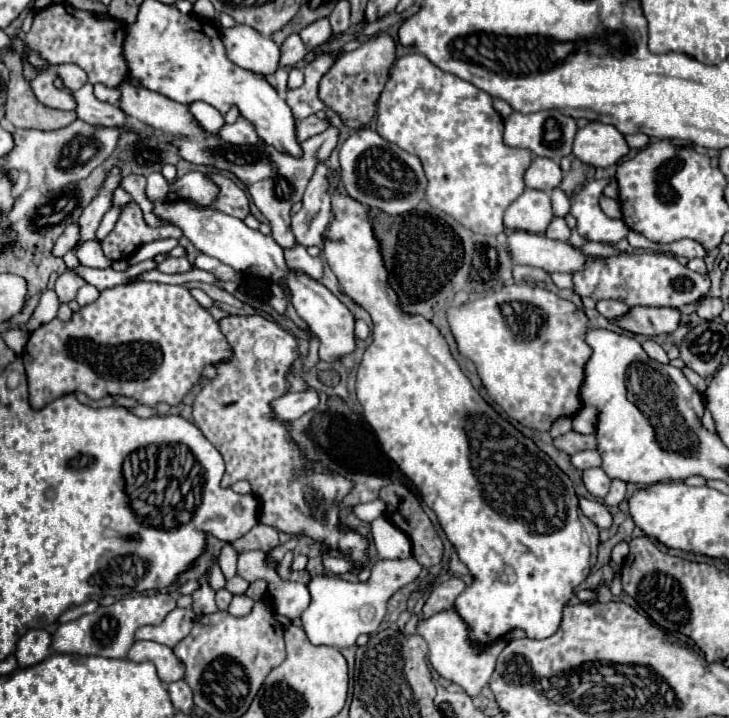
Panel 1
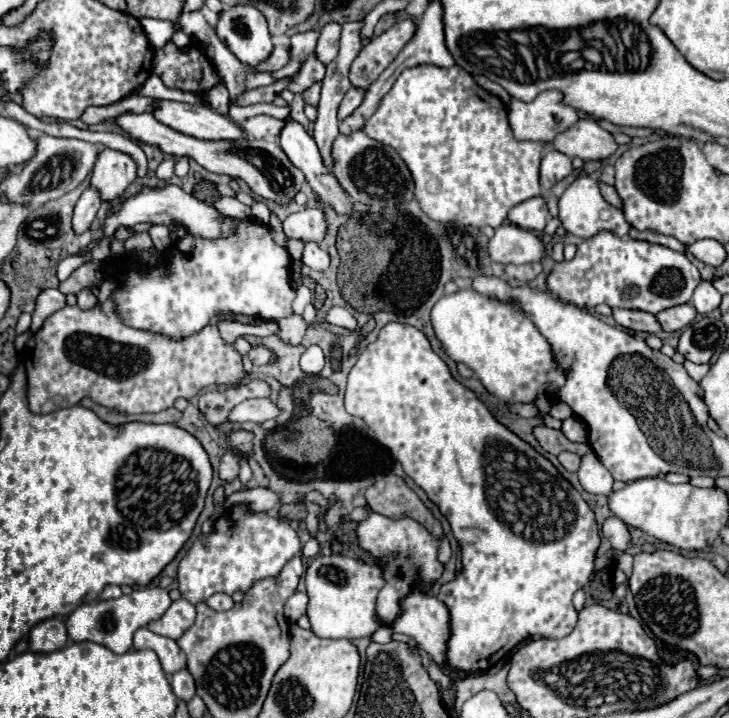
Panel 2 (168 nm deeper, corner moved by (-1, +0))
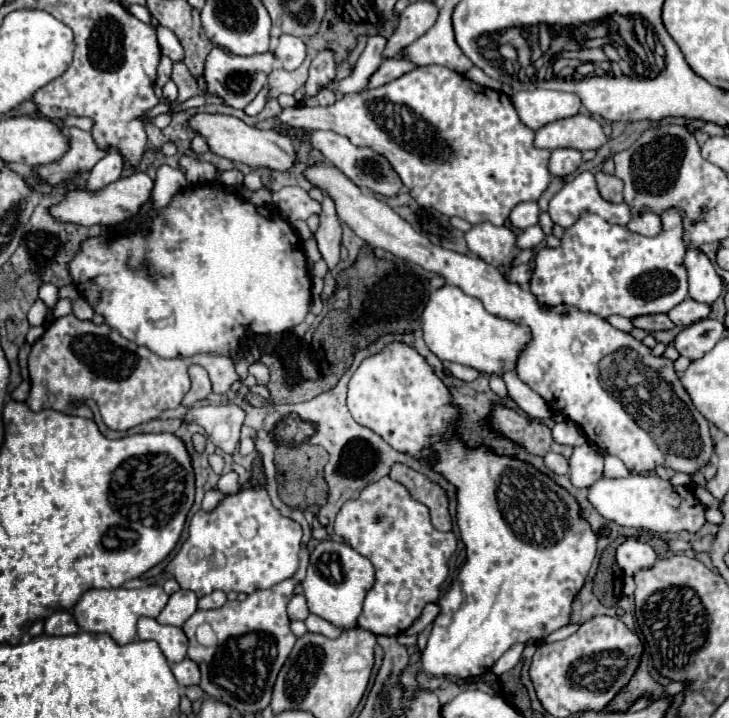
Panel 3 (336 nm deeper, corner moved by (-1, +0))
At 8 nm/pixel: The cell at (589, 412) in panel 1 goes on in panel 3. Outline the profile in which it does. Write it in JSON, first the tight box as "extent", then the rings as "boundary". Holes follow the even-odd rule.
{"extent":[552,421,586,447],"boundary":[[[562,421],[562,423],[556,423],[552,427],[552,437],[554,441],[562,443],[562,445],[570,445],[570,447],[580,447],[586,443],[586,437],[584,433],[580,431],[580,427],[576,427],[576,423],[572,421]]]}

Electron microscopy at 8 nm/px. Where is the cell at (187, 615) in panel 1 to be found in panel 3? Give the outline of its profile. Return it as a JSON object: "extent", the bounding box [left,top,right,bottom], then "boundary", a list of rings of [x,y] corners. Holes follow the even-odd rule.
{"extent":[156,591,198,627],"boundary":[[[178,591],[170,595],[168,605],[162,609],[162,613],[156,617],[158,623],[172,625],[172,627],[182,627],[188,617],[192,617],[198,609],[198,597],[192,591]]]}

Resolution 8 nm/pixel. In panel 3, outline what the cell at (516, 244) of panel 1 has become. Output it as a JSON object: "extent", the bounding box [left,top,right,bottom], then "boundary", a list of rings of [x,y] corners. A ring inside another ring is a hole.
{"extent":[466,223,520,267],"boundary":[[[478,223],[466,233],[466,243],[472,253],[480,255],[482,261],[494,267],[508,267],[520,255],[514,231],[504,225],[496,227],[492,223]]]}

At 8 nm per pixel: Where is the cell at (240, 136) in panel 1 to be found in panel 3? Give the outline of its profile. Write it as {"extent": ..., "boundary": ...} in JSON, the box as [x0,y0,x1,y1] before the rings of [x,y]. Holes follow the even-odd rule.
{"extent":[276,65,550,225],"boundary":[[[442,65],[416,67],[378,89],[344,95],[330,107],[298,105],[282,109],[276,121],[294,129],[330,129],[348,137],[354,145],[372,147],[390,161],[402,183],[410,189],[410,195],[422,207],[432,207],[446,217],[466,219],[472,225],[484,221],[504,225],[514,205],[538,201],[550,183],[550,151],[534,145],[534,131],[520,123],[508,95],[482,85],[474,87],[470,79]]]}

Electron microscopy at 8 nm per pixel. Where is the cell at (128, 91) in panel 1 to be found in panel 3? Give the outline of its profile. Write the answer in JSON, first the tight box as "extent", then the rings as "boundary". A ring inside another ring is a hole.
{"extent":[188,113,296,171],"boundary":[[[194,113],[188,119],[188,127],[206,139],[212,153],[238,161],[238,163],[244,163],[244,165],[250,165],[250,167],[286,171],[288,167],[292,167],[292,163],[296,159],[296,151],[292,147],[290,137],[286,137],[280,131],[262,131],[258,127],[246,125],[238,117],[218,115],[218,113]]]}

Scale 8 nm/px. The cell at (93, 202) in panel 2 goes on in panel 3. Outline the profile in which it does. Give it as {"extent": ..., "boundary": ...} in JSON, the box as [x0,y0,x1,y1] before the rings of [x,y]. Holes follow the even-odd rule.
{"extent":[86,151,124,191],"boundary":[[[116,151],[106,153],[106,157],[100,159],[90,171],[86,187],[92,187],[92,191],[100,191],[100,187],[108,187],[108,183],[114,183],[120,177],[122,169],[124,169],[124,159]]]}

